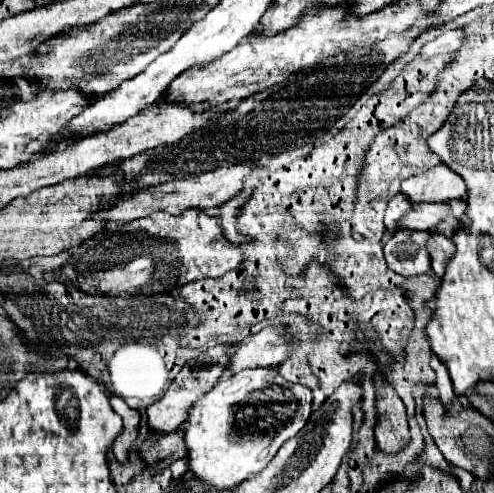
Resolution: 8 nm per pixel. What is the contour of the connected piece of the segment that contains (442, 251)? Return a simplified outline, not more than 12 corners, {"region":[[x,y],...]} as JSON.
{"region":[[432,231],[428,255],[438,277],[454,253],[452,239]]}

